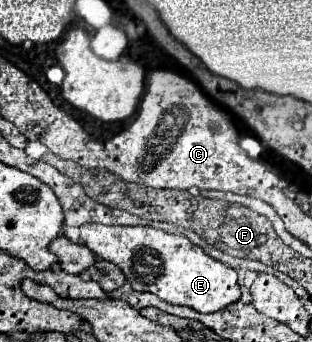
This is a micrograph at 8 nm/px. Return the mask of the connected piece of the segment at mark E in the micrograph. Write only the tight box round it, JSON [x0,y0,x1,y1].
[80,224,242,314]

